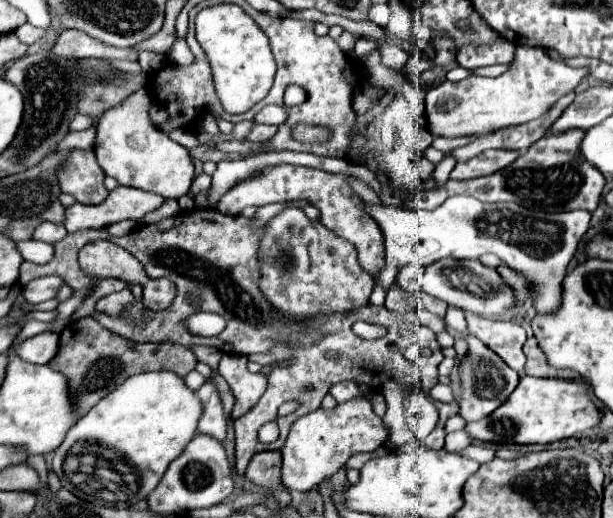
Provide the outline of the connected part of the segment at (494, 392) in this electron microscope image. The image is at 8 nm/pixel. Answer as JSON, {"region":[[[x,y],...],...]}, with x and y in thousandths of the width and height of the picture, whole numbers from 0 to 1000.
{"region":[[[731,593],[728,624],[744,631],[747,639],[760,643],[763,681],[757,685],[757,693],[750,697],[750,708],[747,708],[747,732],[750,732],[750,747],[754,747],[750,774],[747,774],[747,801],[767,817],[767,813],[786,809],[786,805],[799,801],[806,790],[812,790],[829,770],[829,763],[842,751],[842,739],[848,736],[848,728],[799,670],[793,670],[790,662],[783,662],[783,654],[777,654],[773,647],[763,643],[763,627],[760,627],[750,597]]]}

